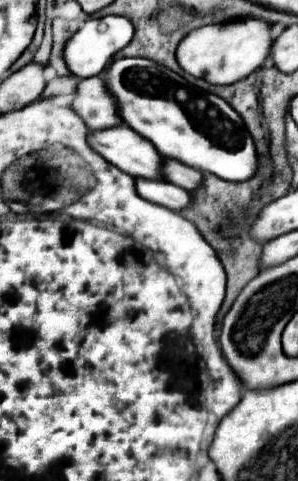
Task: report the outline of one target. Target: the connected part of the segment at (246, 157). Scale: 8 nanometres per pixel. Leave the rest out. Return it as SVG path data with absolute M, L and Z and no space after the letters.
M119 58L107 70L107 86L117 98L127 126L145 136L159 154L229 182L247 182L259 168L259 158L243 118L219 96L199 90L173 70L147 58Z

